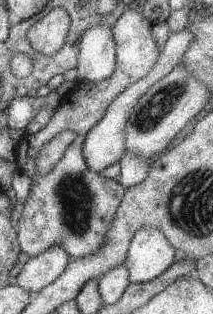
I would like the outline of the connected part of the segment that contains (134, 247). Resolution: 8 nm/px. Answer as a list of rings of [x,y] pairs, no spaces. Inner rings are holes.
[[[142,226],[131,237],[123,266],[130,283],[155,278],[173,262],[173,248],[163,233],[154,226]]]

